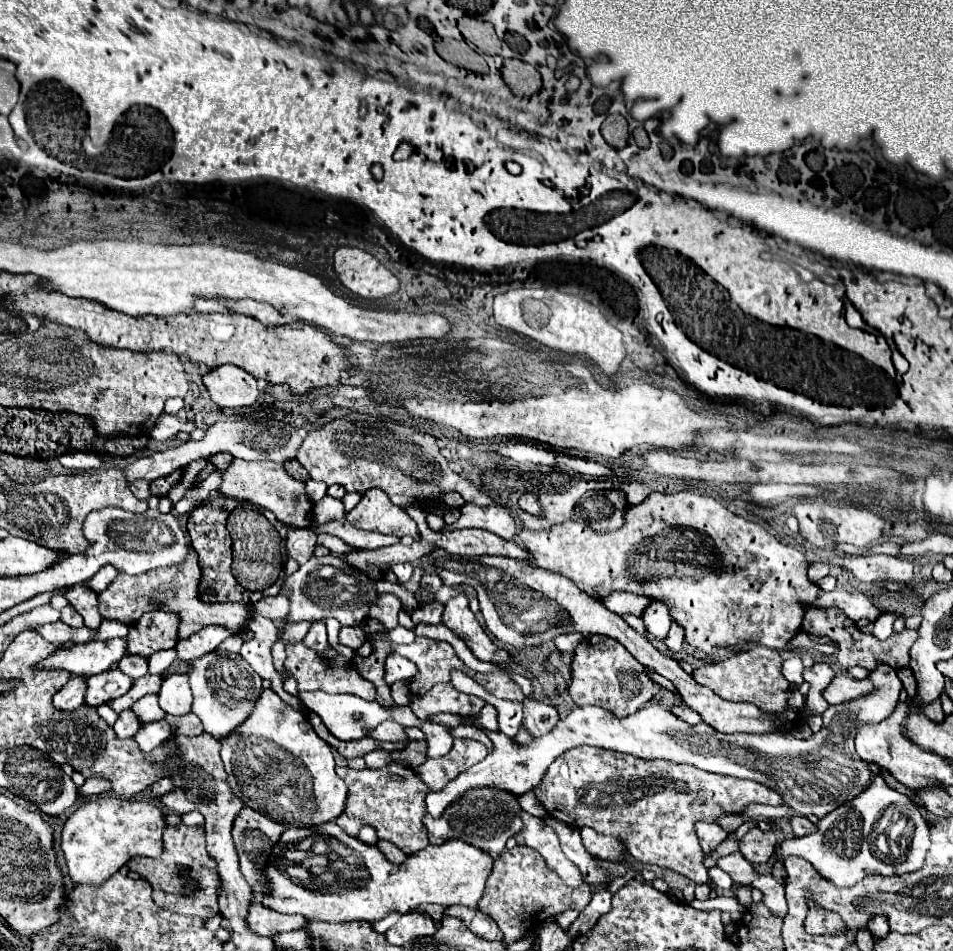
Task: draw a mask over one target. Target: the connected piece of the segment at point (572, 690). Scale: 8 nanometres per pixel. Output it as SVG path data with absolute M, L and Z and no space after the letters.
M605 635L585 637L575 649L571 667L573 681L569 685L569 695L573 703L579 707L599 705L605 711L619 715L619 719L639 711L639 707L645 707L659 691L659 685L645 675L639 661L619 641L607 639Z

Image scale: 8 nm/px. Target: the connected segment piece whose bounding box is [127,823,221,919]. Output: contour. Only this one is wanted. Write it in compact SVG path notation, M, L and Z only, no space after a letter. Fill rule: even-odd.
M167 825L163 831L163 853L159 859L143 859L135 857L129 863L129 869L137 869L153 887L153 899L157 907L163 907L167 911L175 911L179 915L191 915L199 919L211 919L219 915L217 909L217 895L219 895L219 873L217 863L207 855L205 851L205 835L203 827L195 825ZM195 879L199 887L195 889L195 895L183 895L185 883Z

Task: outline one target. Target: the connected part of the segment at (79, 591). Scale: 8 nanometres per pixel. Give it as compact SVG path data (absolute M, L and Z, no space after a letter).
M79 583L75 587L67 587L61 595L81 613L81 617L89 629L99 627L101 615L97 613L97 593L93 589L89 589L85 583Z

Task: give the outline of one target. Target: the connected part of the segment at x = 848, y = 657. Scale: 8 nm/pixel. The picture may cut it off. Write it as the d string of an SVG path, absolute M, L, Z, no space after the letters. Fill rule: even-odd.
M811 607L805 613L803 619L803 631L809 635L821 635L821 637L829 637L835 645L837 645L837 659L839 663L849 669L853 665L865 667L865 669L875 669L879 663L887 663L889 667L897 669L897 667L907 667L909 665L909 649L917 639L917 631L913 629L903 629L901 633L893 633L887 641L879 641L875 635L863 633L851 619L847 619L839 609L831 607L831 609L817 609Z

